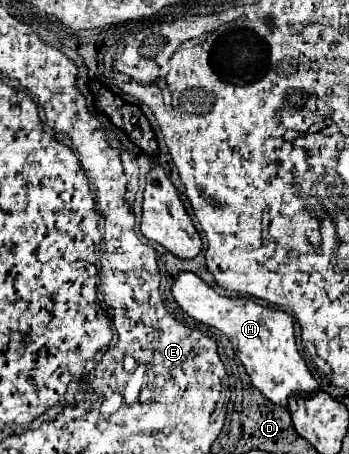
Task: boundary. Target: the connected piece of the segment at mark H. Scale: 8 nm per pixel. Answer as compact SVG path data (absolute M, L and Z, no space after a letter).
M182 272L176 278L172 292L188 316L206 326L218 328L230 338L236 356L250 374L254 388L258 388L270 402L288 408L290 396L312 396L318 390L316 378L310 374L304 358L296 348L294 322L288 312L260 306L248 298L222 296L192 272Z

